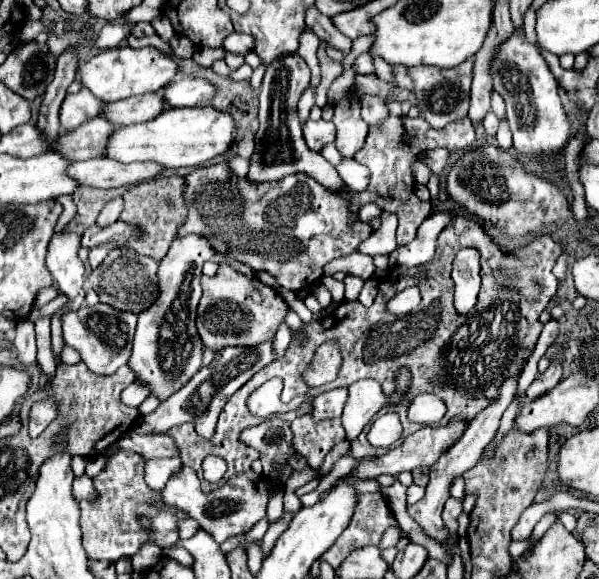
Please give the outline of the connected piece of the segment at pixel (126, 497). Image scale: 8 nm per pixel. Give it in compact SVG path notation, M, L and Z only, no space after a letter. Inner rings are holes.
M118 450L112 454L106 468L94 478L94 486L98 490L98 500L94 504L80 502L80 526L88 558L116 562L134 556L146 542L152 542L162 550L172 548L178 542L178 522L188 518L188 514L166 506L162 494L144 482L144 458L140 454L132 450ZM142 516L150 520L150 526L142 524Z

